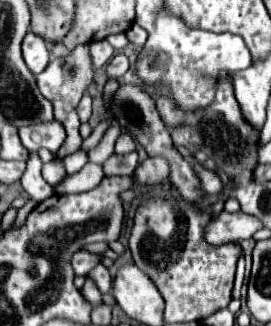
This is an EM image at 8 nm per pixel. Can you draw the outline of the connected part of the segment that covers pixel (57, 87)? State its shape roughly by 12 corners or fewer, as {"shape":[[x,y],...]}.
{"shape":[[89,46],[53,58],[37,76],[41,94],[67,130],[59,156],[77,152],[75,108],[91,84]]}

